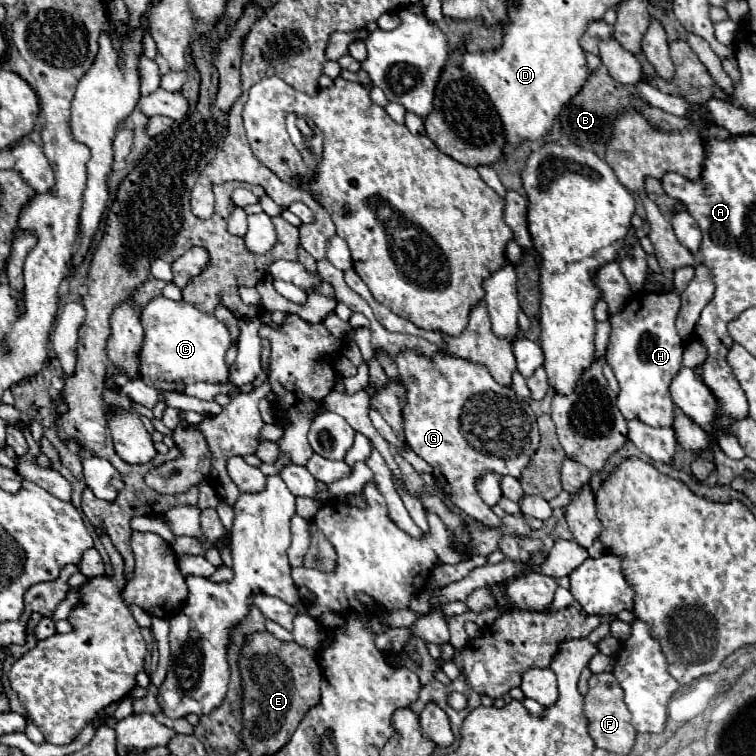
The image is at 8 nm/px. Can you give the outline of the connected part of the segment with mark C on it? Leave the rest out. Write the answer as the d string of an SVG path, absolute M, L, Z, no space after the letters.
M157 298L141 310L141 324L145 328L145 338L139 354L139 372L145 384L183 392L183 386L193 382L225 382L225 352L231 346L231 334L215 316L201 312L183 300L173 302Z

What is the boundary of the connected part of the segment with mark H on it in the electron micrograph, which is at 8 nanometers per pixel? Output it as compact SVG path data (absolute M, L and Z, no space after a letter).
M645 292L637 294L629 300L629 304L611 320L611 336L607 344L607 362L613 368L615 378L619 380L619 396L617 404L621 414L631 420L637 418L649 426L671 426L675 418L675 406L671 404L667 384L671 382L671 376L679 372L681 368L681 354L683 354L683 340L675 328L675 318L679 314L679 296L673 292L659 294L659 292Z

